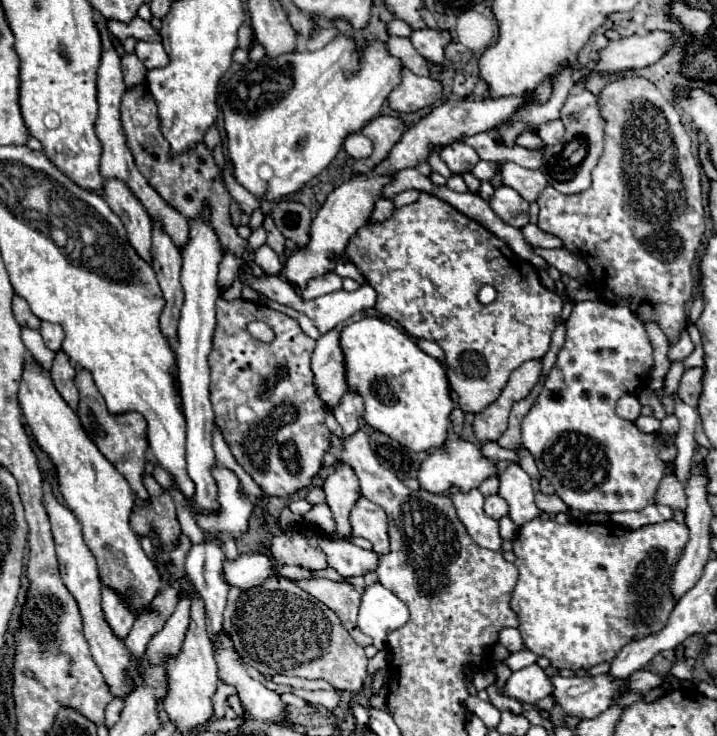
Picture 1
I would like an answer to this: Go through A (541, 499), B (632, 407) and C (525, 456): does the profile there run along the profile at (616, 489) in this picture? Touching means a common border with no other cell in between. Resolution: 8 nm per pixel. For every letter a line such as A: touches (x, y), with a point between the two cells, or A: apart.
A: touches (562, 500)
B: touches (616, 404)
C: touches (533, 458)

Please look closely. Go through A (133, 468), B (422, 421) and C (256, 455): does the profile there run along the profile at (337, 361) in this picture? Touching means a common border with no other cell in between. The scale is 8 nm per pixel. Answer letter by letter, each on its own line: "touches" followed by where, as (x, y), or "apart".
A: apart
B: touches (343, 357)
C: touches (314, 380)

